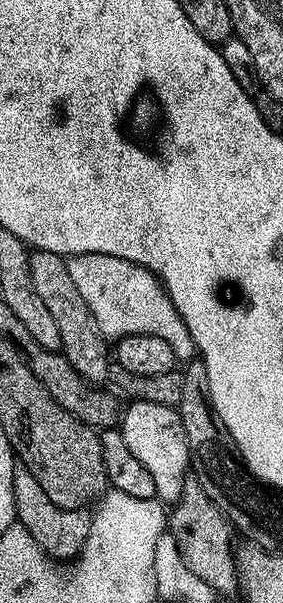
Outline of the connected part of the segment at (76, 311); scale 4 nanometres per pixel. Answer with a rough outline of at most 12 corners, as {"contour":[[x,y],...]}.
{"contour":[[31,250],[33,288],[61,352],[88,384],[109,378],[109,342],[67,258]]}

